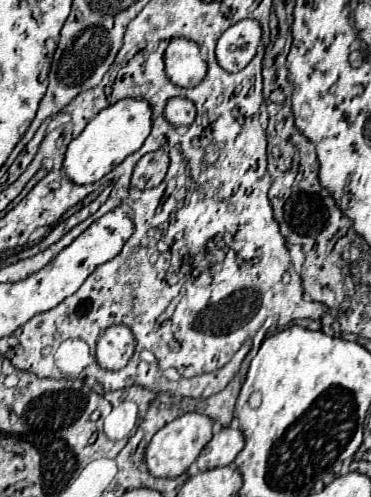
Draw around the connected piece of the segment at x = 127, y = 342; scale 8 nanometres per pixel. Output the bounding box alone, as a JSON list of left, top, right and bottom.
[97,325,135,369]

